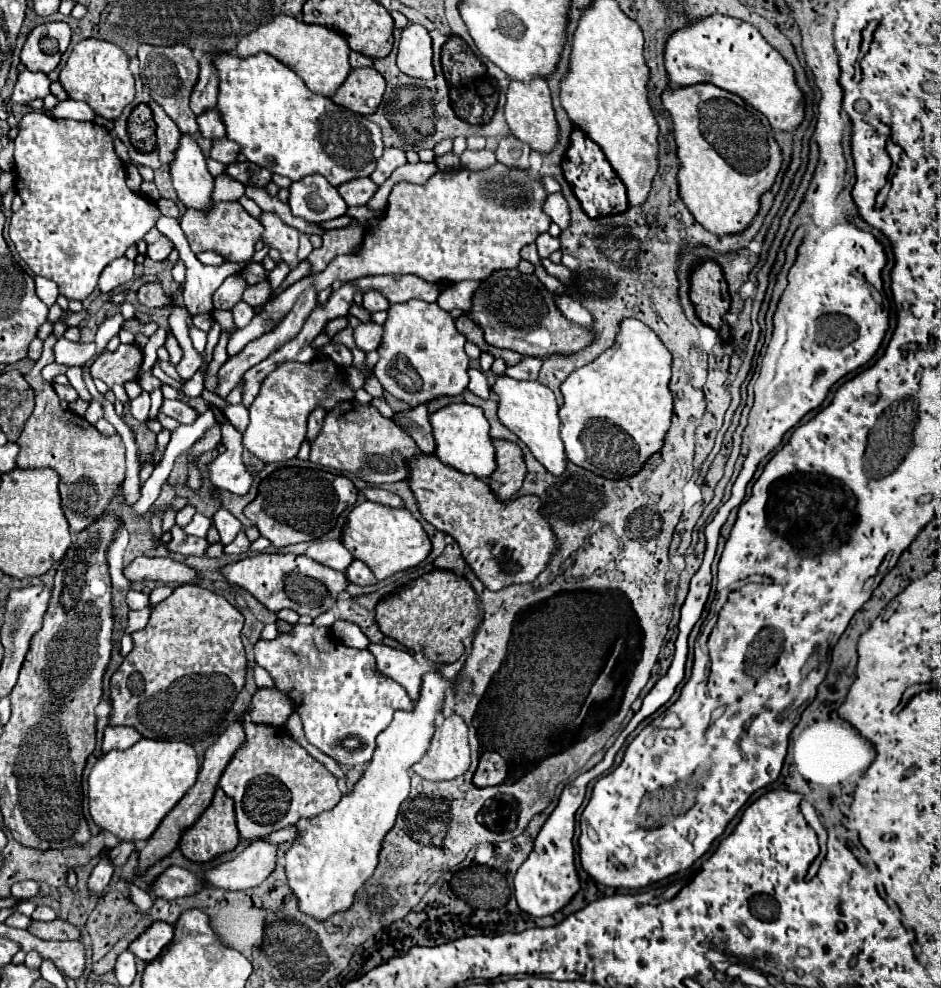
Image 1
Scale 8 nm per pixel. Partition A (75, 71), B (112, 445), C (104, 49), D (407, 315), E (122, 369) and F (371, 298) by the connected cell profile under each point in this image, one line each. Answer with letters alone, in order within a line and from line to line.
A C
B
D
E
F

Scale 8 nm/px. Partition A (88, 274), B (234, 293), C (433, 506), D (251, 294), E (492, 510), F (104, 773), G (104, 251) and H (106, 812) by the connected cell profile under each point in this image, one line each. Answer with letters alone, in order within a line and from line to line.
A G
B
C E
D
F H

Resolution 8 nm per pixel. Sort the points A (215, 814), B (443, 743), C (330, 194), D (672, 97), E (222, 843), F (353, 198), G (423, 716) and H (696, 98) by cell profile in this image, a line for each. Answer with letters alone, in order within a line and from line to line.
A E
B
C
D H
F
G

